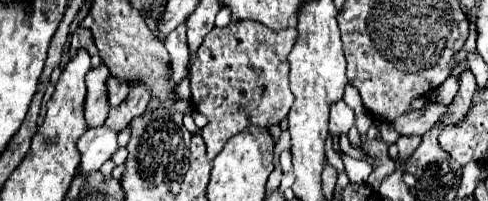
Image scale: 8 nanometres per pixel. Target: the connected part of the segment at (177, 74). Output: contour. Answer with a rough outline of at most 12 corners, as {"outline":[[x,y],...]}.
{"outline":[[181,23],[165,39],[171,55],[171,81],[187,75],[187,27]]}

